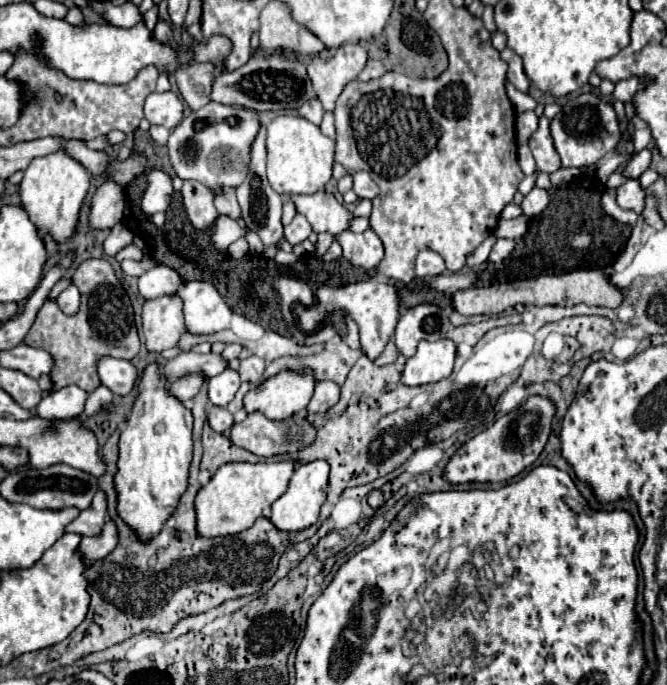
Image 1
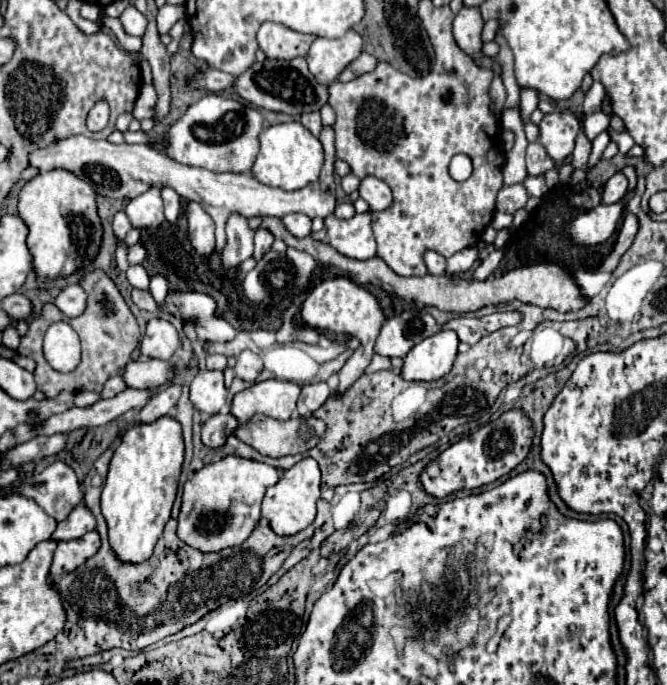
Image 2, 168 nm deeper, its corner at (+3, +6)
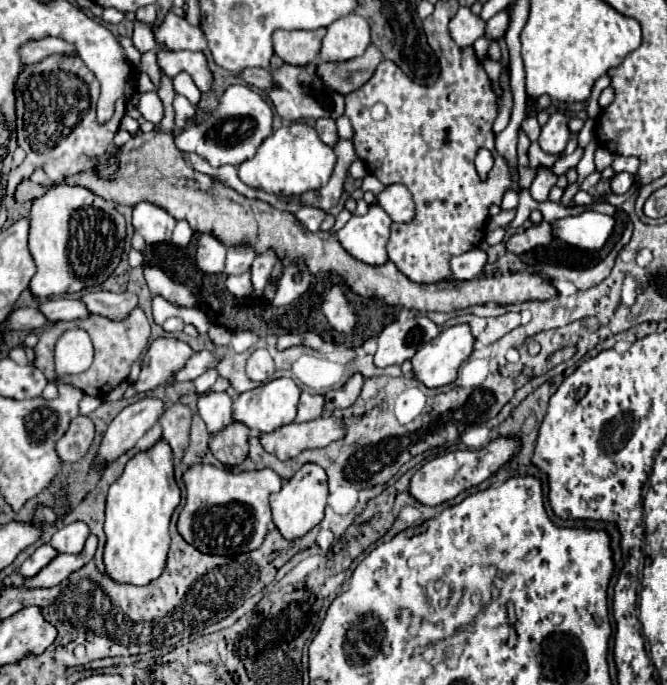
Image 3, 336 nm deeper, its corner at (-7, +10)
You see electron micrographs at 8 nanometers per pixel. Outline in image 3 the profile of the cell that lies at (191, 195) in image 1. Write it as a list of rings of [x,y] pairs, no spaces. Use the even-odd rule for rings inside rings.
[[[202,234],[198,238],[196,264],[204,274],[222,274],[226,260],[226,246],[218,242],[212,234]]]

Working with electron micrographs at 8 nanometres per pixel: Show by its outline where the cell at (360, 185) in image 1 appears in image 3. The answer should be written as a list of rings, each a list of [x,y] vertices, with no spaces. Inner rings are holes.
[[[392,184],[378,196],[378,204],[386,210],[386,214],[392,218],[392,222],[406,224],[414,218],[414,200],[406,186]]]

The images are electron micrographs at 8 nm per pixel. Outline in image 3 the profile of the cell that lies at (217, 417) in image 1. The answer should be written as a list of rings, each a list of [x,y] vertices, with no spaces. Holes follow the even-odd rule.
[[[232,422],[222,432],[210,438],[210,450],[224,466],[238,466],[248,454],[248,428],[240,422]]]

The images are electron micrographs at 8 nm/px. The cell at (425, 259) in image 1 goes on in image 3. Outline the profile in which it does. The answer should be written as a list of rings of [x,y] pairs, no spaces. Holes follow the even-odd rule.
[[[474,248],[470,252],[464,252],[456,258],[452,258],[450,266],[452,266],[452,272],[458,280],[470,280],[470,278],[476,278],[484,266],[486,266],[486,252],[482,248]]]

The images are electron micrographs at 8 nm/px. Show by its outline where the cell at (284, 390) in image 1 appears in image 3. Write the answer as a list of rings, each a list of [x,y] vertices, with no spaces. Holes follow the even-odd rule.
[[[276,378],[266,384],[260,384],[254,390],[240,394],[232,404],[232,420],[246,424],[250,430],[268,434],[268,432],[274,432],[274,430],[294,422],[298,398],[300,398],[300,388],[296,386],[296,382],[292,378]]]

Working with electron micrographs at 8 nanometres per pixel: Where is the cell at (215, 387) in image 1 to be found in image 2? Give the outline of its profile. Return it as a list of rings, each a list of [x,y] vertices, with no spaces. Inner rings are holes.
[[[184,326],[184,332],[192,340],[192,350],[198,358],[198,374],[194,376],[192,386],[190,386],[190,400],[196,406],[196,410],[204,412],[206,416],[212,416],[212,414],[220,412],[226,404],[228,390],[224,386],[224,372],[222,370],[210,370],[206,366],[202,342],[196,340],[194,328]]]

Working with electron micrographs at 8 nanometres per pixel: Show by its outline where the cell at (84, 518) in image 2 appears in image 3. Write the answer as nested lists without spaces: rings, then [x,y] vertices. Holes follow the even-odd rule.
[[[74,522],[68,526],[60,526],[58,532],[52,536],[50,546],[56,548],[56,552],[60,554],[78,554],[82,552],[88,536],[88,526],[84,522]]]

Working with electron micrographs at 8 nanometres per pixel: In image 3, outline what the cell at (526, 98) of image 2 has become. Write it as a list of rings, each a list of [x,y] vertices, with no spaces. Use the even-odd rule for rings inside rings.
[[[520,130],[520,136],[518,136],[518,164],[520,166],[528,166],[528,146],[530,146],[530,140]]]

